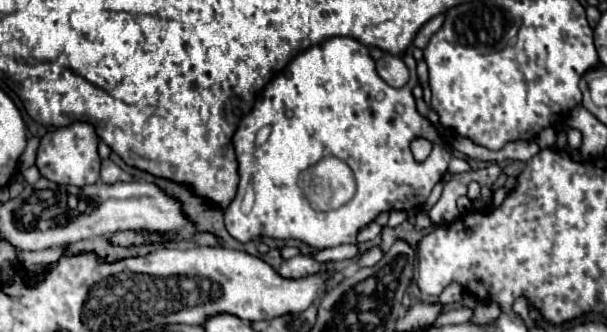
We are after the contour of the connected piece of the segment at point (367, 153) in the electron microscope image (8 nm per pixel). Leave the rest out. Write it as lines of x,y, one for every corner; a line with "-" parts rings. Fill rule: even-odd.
329,38
301,52
297,58
293,58
293,62
289,62
289,66
285,66
285,70
281,70
265,84
265,88
255,100
251,114
243,118
237,134
233,136
241,176
237,194
225,208
225,228
233,238
237,238
239,242
249,242
253,238
269,236
279,240
301,240
315,250
333,248
341,244
353,244
357,232
369,222
373,222
381,212
413,210
427,200
431,188
443,178
443,172
447,172
451,150
437,136
429,120
417,112
415,98
411,94
411,88
417,84
417,62
412,55
405,54
404,57
404,63
410,72
409,81
401,88
391,88
379,78
375,62
369,56
367,48
361,46
361,42
353,42
353,38
-
267,124
271,126
271,134
263,146
257,146
255,136
-
415,136
425,136
433,142
433,152
421,164
413,160
409,148
-
325,156
337,156
353,170
357,180
357,192
345,206
329,212
317,212
297,188
297,174
317,164
-
249,184
253,184
255,204
251,212
245,214
241,212
241,200

